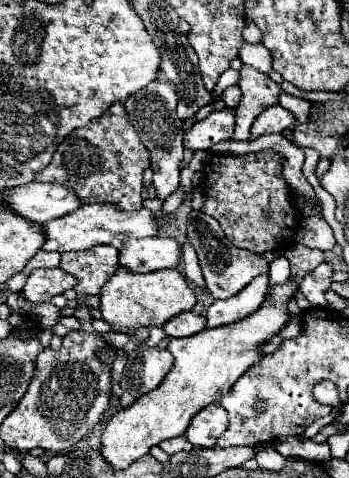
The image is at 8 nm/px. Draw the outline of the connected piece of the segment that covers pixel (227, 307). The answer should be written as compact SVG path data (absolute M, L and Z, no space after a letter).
M261 275L253 279L253 283L249 283L249 287L241 291L241 295L235 295L233 299L227 299L227 301L215 301L207 309L207 329L223 327L227 323L235 323L253 315L263 303L267 285L269 285L269 277Z

